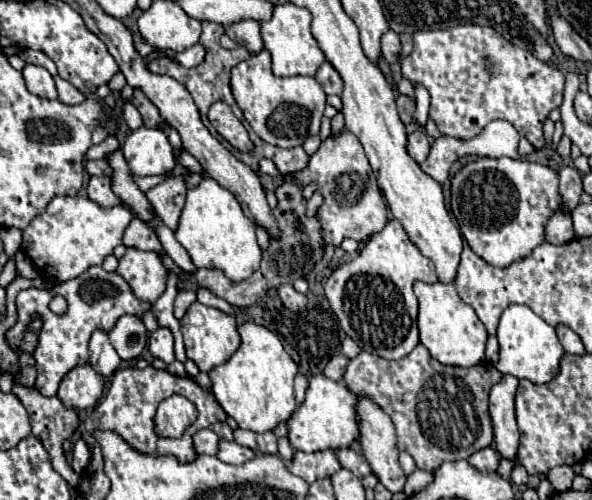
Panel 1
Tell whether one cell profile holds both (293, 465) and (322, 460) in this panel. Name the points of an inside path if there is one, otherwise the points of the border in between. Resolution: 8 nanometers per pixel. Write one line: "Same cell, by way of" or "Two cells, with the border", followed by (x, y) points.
Same cell, by way of (307, 458)

